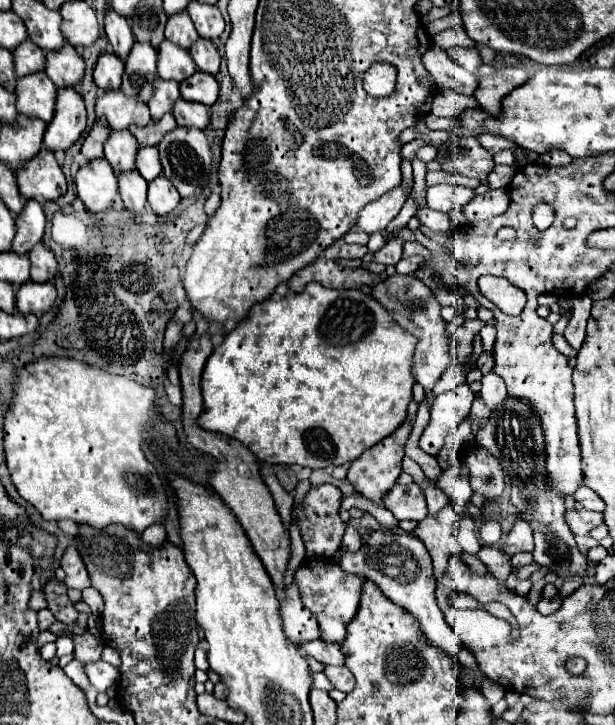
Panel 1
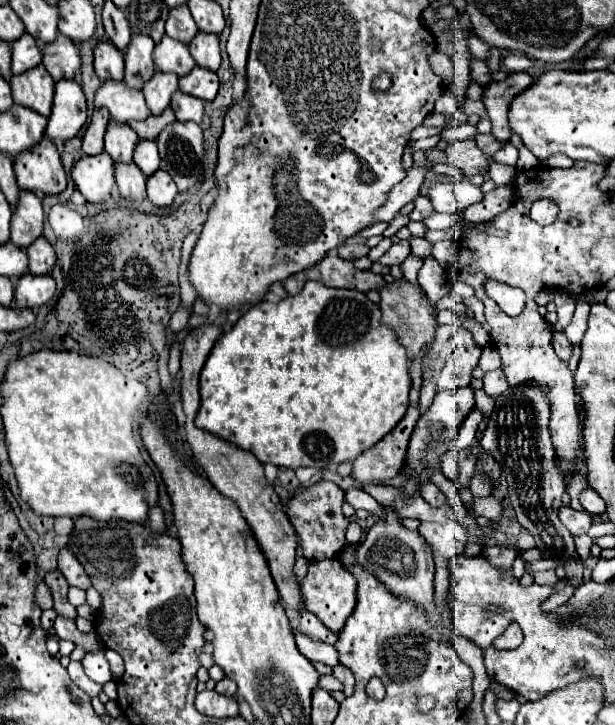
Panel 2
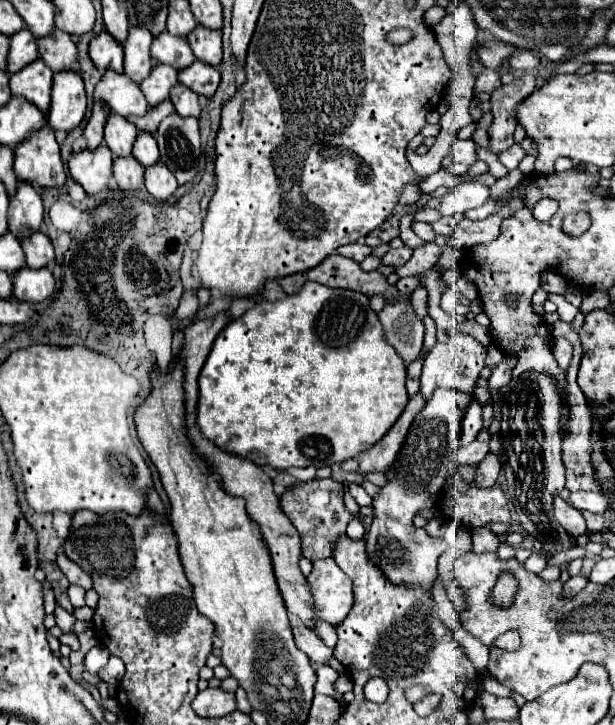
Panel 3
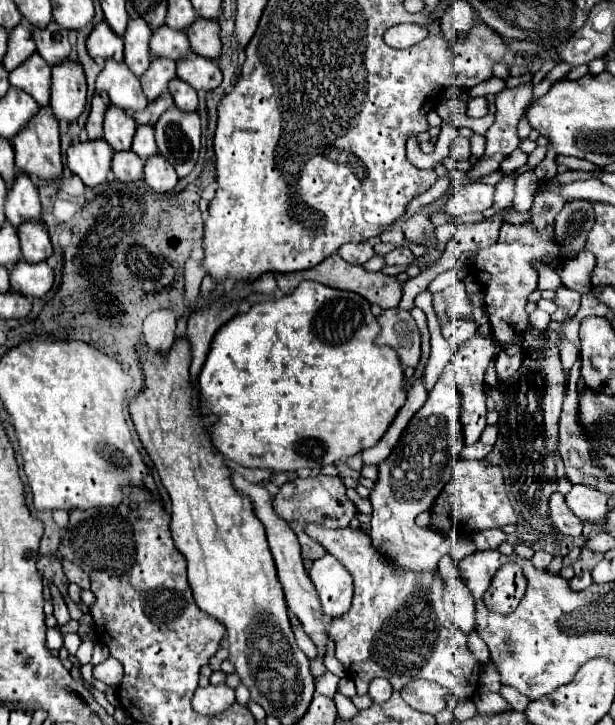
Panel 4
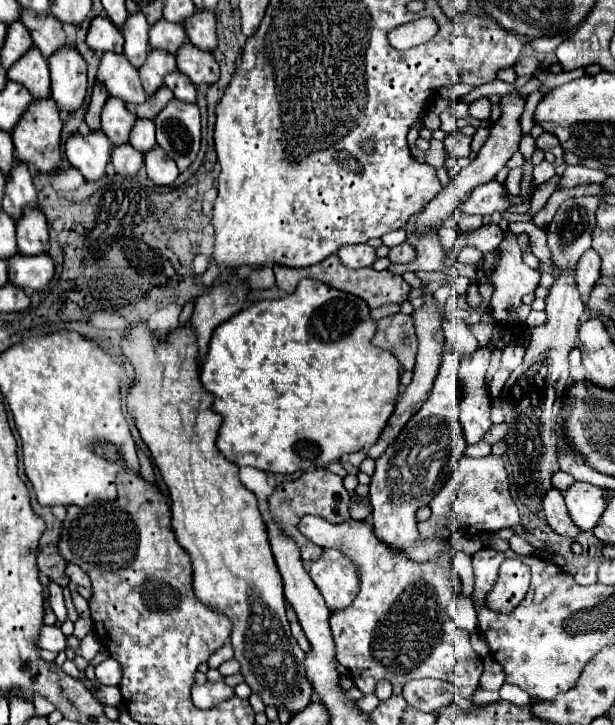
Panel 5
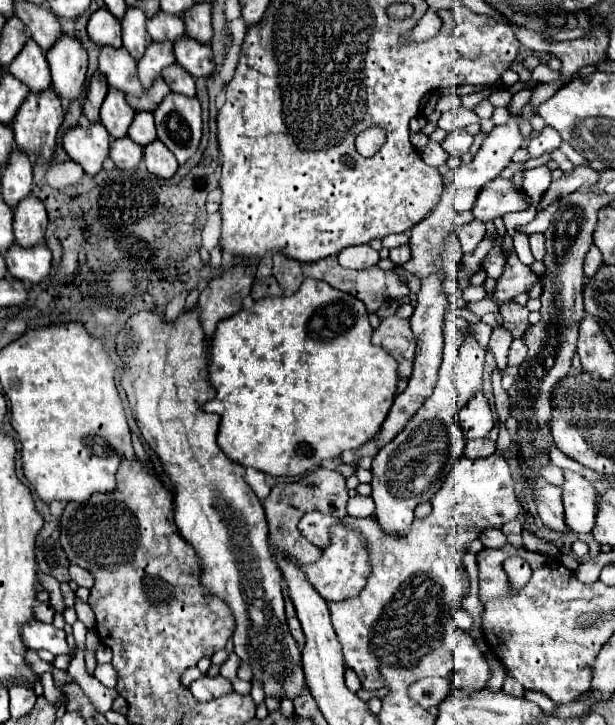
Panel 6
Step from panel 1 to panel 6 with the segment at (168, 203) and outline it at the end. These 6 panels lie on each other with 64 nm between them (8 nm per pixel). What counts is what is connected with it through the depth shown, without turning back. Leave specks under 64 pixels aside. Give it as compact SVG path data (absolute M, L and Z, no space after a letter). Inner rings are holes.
M160 140L144 148L144 162L150 174L154 174L156 178L164 178L164 180L172 178L178 170L176 158L172 156L172 152L168 152L168 148L164 148L164 144L160 144Z

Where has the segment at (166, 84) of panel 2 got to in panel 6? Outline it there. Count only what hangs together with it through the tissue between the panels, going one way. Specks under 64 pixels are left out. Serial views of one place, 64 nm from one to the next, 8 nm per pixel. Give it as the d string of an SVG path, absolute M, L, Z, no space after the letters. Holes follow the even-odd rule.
M148 44L144 58L138 62L138 78L142 86L148 90L154 80L160 76L160 72L166 66L172 66L176 62L172 44Z

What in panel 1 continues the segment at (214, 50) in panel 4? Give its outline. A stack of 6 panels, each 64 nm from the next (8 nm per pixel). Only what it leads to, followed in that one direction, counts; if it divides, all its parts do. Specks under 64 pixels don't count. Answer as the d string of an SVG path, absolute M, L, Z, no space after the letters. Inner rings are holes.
M200 38L190 48L190 56L196 62L196 66L198 66L200 72L206 72L206 74L212 74L212 76L218 74L218 70L220 70L220 54L218 54L216 46L210 40Z

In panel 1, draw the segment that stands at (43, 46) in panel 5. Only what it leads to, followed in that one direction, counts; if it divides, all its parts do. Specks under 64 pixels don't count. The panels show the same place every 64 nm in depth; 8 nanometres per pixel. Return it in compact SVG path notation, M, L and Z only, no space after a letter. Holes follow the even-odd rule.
M68 44L64 52L46 54L46 74L58 88L74 88L84 78L84 60Z

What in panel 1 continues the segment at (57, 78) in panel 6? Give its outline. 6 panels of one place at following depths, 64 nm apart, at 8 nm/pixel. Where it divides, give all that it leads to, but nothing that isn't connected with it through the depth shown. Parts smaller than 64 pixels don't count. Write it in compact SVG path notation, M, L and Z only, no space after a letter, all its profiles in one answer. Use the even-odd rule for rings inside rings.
M58 92L56 114L44 132L44 148L50 152L66 152L86 130L86 108L82 96L74 92Z

